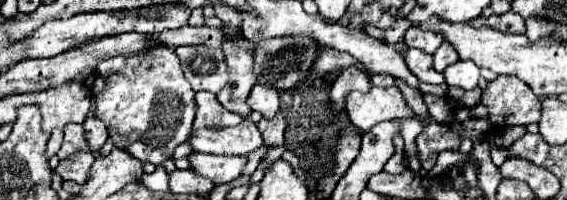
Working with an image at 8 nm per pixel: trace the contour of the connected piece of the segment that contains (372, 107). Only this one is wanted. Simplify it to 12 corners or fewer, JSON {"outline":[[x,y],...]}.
{"outline":[[396,86],[354,92],[350,122],[366,132],[378,122],[412,118]]}

